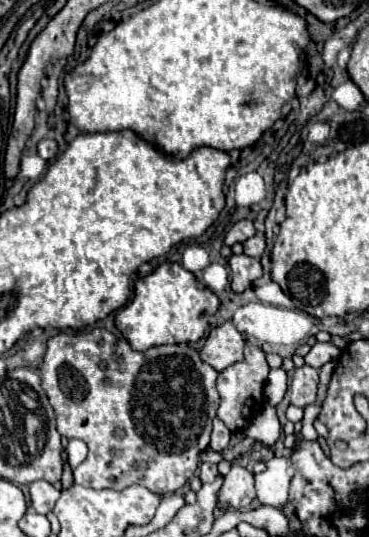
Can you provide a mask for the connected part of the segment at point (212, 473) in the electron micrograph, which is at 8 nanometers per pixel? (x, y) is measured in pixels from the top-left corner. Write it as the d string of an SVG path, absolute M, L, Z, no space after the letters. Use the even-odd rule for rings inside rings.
M202 463L200 465L200 479L202 483L212 483L218 477L218 469L214 463Z

